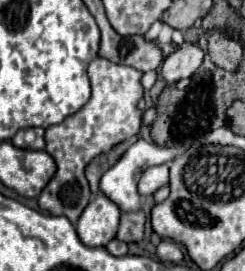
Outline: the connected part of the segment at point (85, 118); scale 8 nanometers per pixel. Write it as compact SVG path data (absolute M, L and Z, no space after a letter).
M96 57L88 65L88 77L92 83L90 101L78 113L46 129L46 151L54 157L58 171L38 197L40 209L52 215L64 215L70 219L72 225L78 221L80 213L90 201L90 189L84 177L84 167L96 155L110 151L116 143L136 135L142 123L142 111L136 107L144 95L144 89L140 85L140 71Z

